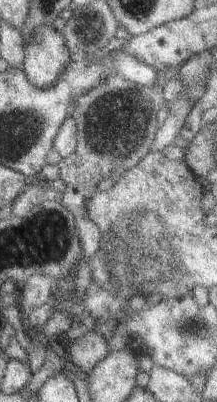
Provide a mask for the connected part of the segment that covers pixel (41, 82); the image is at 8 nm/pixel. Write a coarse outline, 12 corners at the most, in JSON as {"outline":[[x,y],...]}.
{"outline":[[38,27],[21,68],[52,87],[73,58],[63,32]]}

